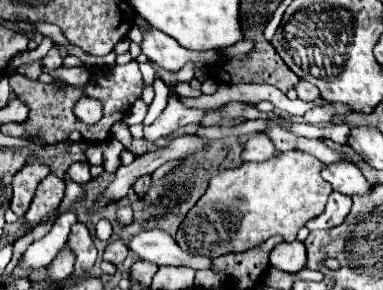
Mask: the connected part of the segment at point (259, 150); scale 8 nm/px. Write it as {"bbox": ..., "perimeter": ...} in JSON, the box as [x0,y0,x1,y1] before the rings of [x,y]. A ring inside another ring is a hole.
{"bbox":[241,133,277,163],"perimeter":[[[257,133],[245,141],[245,149],[241,153],[241,159],[243,159],[243,163],[265,161],[265,159],[273,157],[275,153],[277,153],[277,149],[273,147],[273,143],[267,137],[263,137],[263,133]]]}

